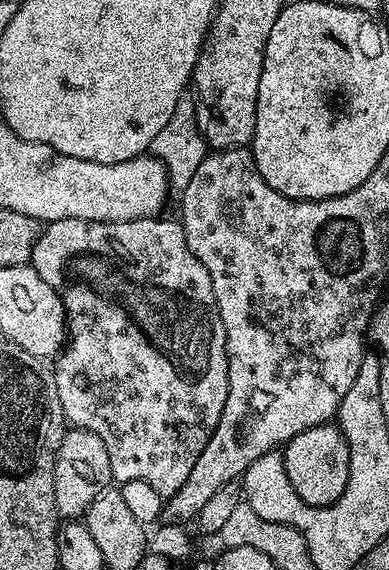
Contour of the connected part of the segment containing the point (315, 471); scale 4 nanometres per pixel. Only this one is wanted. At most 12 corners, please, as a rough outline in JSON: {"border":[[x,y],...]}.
{"border":[[337,425],[299,432],[282,455],[293,490],[324,508],[345,492]]}

